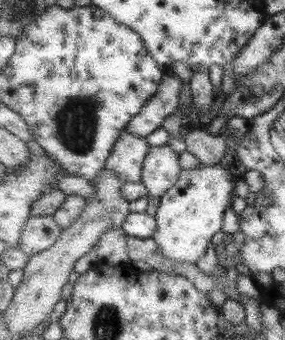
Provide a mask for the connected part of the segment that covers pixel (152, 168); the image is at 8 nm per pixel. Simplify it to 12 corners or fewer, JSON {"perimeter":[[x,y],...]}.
{"perimeter":[[152,146],[142,181],[161,199],[179,179],[180,156]]}

